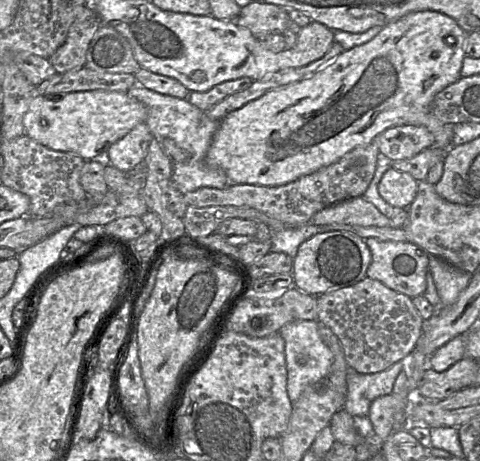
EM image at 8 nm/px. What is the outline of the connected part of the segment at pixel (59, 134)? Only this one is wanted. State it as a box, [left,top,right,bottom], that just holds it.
[23,91,146,161]

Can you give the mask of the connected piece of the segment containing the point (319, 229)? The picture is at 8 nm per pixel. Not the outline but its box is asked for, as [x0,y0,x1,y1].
[270,224,326,259]

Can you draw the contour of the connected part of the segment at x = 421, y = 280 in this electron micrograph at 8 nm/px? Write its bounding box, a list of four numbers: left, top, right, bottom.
[363,238,429,298]

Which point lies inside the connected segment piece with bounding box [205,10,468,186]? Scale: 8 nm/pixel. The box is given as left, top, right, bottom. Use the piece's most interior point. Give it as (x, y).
(296, 129)

